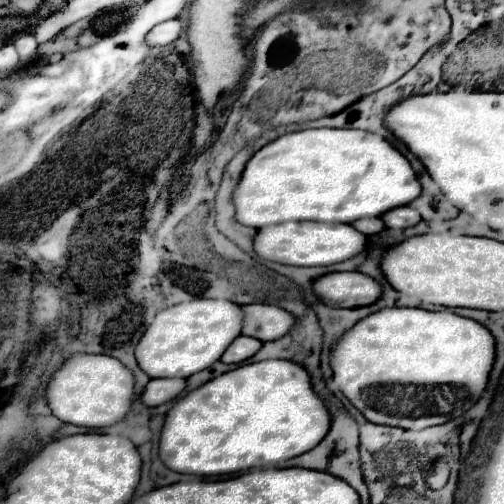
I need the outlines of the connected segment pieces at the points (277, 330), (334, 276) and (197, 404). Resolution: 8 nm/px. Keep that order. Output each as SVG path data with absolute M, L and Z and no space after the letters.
M244 305L242 335L256 337L260 341L276 341L292 331L296 317L276 305Z
M360 271L328 273L314 283L316 295L330 307L364 307L382 297L382 287Z
M260 361L228 371L190 391L166 415L160 437L160 459L176 473L200 477L260 469L314 449L330 431L332 415L312 387L310 373L294 361Z

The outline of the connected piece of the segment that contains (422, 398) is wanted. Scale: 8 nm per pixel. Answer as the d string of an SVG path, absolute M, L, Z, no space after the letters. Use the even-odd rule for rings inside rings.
M410 307L368 315L332 349L334 383L370 423L416 431L462 417L466 403L476 403L486 391L494 361L496 341L478 321ZM382 387L392 389L384 395Z

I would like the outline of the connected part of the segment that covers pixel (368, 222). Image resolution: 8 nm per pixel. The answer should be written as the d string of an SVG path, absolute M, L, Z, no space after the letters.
M358 219L352 227L364 231L364 235L378 235L380 231L368 231L368 229L382 229L384 231L384 221L382 219Z

